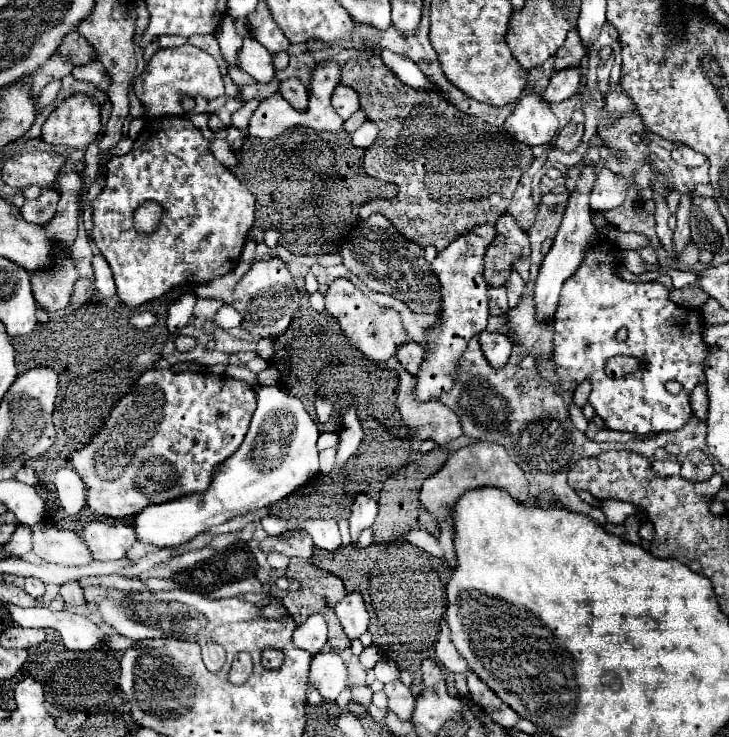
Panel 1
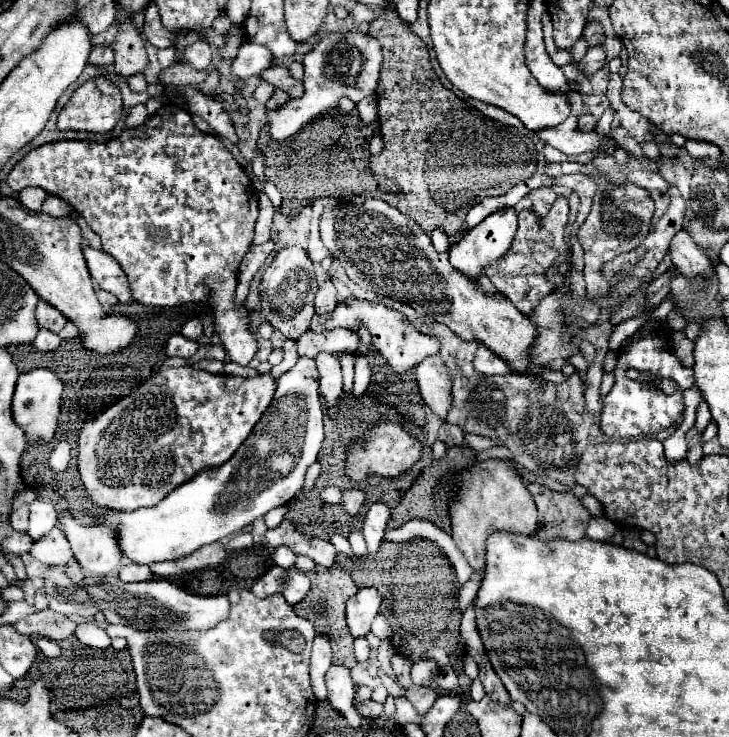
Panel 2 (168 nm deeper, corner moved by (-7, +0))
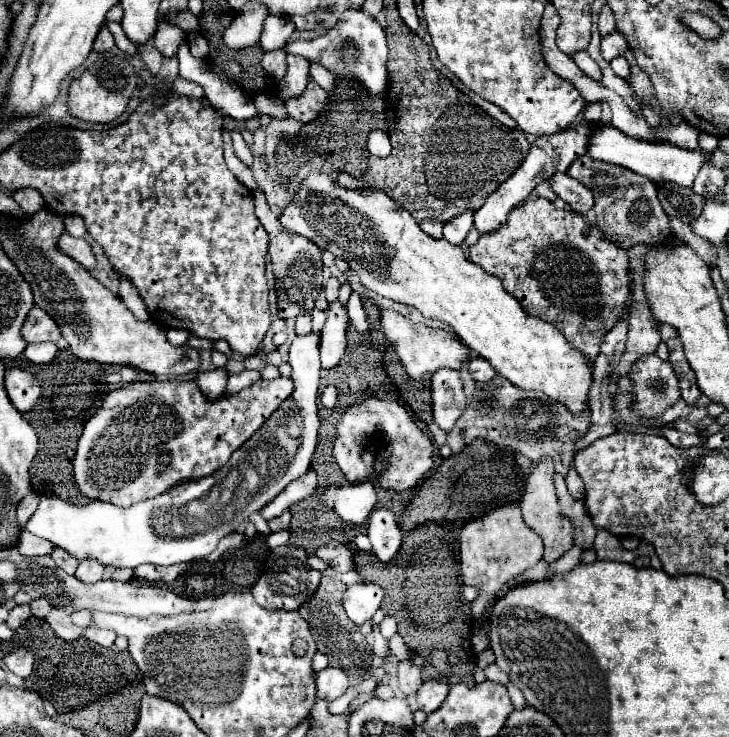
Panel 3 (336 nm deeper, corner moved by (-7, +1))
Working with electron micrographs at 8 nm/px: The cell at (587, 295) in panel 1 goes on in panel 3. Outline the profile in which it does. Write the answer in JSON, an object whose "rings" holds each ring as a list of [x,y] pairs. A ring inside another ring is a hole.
{"rings":[[[644,356],[638,360],[638,366],[632,368],[632,382],[632,394],[636,396],[634,410],[646,420],[662,414],[680,398],[678,380],[672,372],[670,362],[662,362],[658,356]],[[654,386],[664,386],[664,394],[660,396]]]}

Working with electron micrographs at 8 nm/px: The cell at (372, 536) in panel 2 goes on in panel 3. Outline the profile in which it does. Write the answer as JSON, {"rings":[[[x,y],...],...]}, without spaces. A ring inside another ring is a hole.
{"rings":[[[374,510],[368,520],[368,538],[372,542],[372,552],[380,558],[380,562],[390,562],[400,544],[402,544],[402,530],[398,528],[396,516],[390,510]]]}

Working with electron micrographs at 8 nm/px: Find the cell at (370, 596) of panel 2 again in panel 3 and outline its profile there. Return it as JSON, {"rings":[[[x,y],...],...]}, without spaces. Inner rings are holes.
{"rings":[[[350,584],[344,592],[344,610],[348,618],[356,624],[362,626],[366,620],[374,616],[374,612],[380,608],[384,600],[384,590],[378,584]]]}

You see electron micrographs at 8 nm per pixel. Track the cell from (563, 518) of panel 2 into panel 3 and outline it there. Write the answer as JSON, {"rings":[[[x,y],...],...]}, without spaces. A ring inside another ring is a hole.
{"rings":[[[542,458],[542,460],[536,460],[534,462],[534,468],[532,472],[528,474],[528,480],[526,480],[526,496],[522,498],[522,516],[524,516],[524,522],[542,538],[544,542],[544,560],[548,564],[556,562],[568,548],[572,548],[574,540],[574,528],[570,524],[568,518],[564,518],[560,514],[560,506],[558,506],[558,496],[554,492],[554,482],[552,478],[546,478],[546,476],[554,476],[554,462],[552,458]]]}

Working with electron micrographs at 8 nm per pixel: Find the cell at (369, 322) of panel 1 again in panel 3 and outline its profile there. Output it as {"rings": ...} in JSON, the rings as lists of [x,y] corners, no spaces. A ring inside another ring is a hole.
{"rings":[[[382,310],[382,332],[390,342],[396,344],[396,354],[400,356],[404,370],[414,380],[422,380],[426,374],[432,374],[440,368],[460,370],[462,364],[470,358],[470,350],[452,332],[434,330],[424,324],[410,322],[408,318],[402,318],[402,314],[394,310]]]}

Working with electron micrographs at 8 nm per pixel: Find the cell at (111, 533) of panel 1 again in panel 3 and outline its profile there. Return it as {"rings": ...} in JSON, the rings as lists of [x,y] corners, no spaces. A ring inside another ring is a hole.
{"rings":[[[86,560],[86,562],[80,562],[74,576],[84,584],[92,584],[92,582],[98,582],[104,578],[104,566],[98,564],[96,560]]]}

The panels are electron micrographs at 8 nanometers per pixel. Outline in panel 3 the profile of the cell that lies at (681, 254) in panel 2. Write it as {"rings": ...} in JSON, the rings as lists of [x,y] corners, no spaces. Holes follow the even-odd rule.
{"rings":[[[588,154],[578,158],[578,162],[574,162],[566,174],[586,184],[586,188],[590,188],[596,200],[594,212],[598,216],[598,226],[604,232],[604,236],[614,240],[618,246],[628,250],[634,244],[662,244],[668,238],[670,220],[662,210],[660,202],[650,200],[650,198],[658,198],[656,186],[652,184],[650,178],[638,176],[622,166],[598,162]]]}

